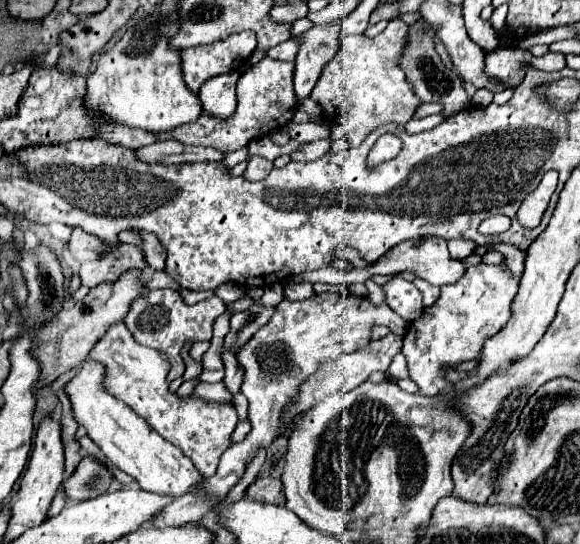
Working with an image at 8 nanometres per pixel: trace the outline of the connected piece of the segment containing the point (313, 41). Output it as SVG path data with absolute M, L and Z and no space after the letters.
M341 19L331 27L315 25L307 33L303 33L303 45L295 59L295 95L303 99L315 87L323 67L335 57L339 51L339 33Z

